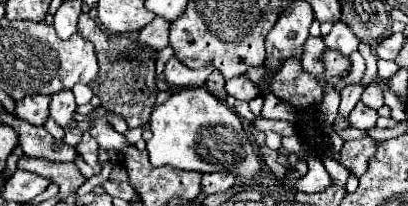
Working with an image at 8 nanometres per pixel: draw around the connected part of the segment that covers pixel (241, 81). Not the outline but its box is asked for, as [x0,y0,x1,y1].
[225,76,259,102]

